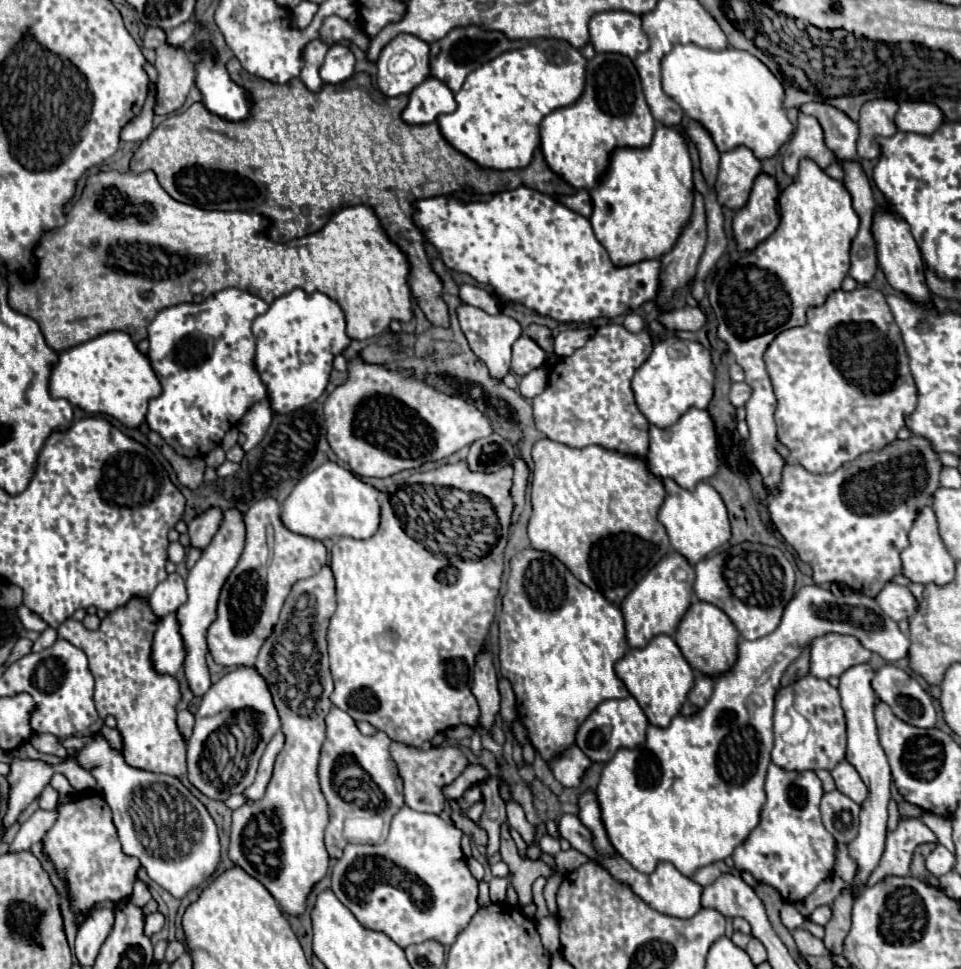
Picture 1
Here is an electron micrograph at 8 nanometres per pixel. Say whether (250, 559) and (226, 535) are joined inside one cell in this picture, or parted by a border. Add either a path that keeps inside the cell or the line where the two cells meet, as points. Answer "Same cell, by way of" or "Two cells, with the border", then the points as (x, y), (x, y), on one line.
Two cells, with the border (210, 628), (210, 625), (216, 618), (221, 590), (229, 574), (235, 569), (244, 550), (244, 511)

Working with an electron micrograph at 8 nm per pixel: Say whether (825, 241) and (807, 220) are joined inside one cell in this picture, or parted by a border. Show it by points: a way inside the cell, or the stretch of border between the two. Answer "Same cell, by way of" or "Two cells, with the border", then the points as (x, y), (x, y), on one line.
Same cell, by way of (824, 239)

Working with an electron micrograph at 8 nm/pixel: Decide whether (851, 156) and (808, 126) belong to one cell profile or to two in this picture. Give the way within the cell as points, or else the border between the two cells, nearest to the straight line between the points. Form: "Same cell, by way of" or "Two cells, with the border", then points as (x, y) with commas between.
Two cells, with the border (799, 110), (817, 118), (823, 129), (825, 144), (835, 155), (836, 163)

